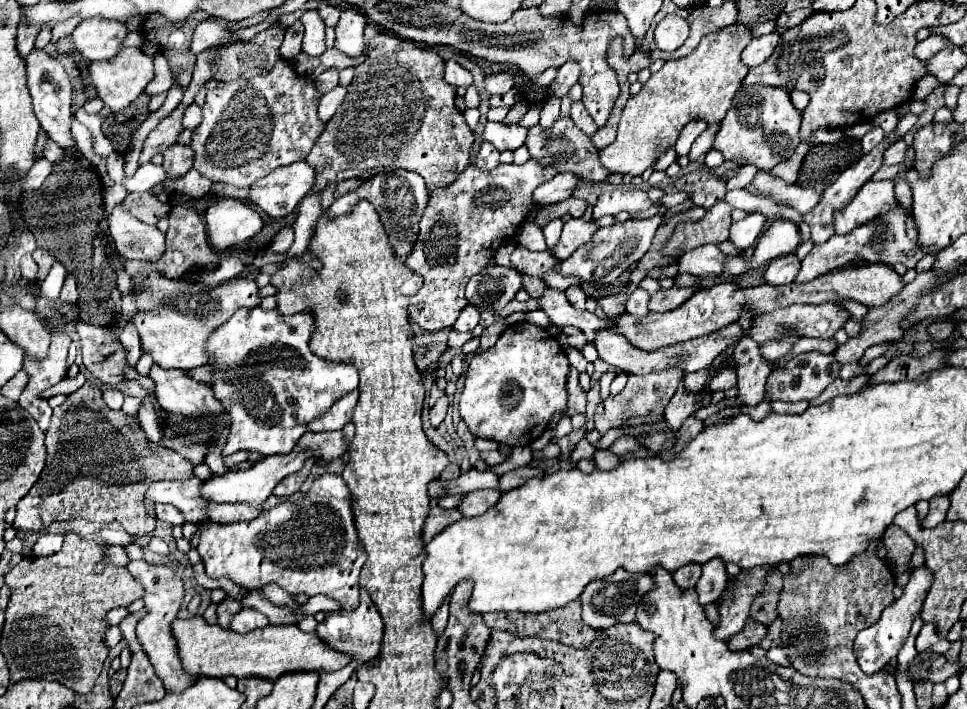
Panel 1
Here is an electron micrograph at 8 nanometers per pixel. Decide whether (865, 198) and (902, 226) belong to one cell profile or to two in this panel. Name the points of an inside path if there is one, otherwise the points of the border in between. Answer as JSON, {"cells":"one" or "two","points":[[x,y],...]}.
{"cells":"two","points":[[859,228],[860,225],[867,224],[868,221],[875,220],[876,217],[891,212],[895,208],[897,201]]}

